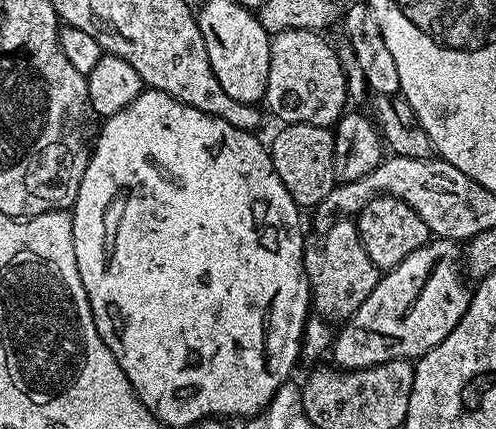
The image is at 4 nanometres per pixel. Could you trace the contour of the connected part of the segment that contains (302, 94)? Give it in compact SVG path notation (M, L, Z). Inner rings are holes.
M291 29L287 32L280 32L269 40L271 65L263 103L264 106L269 106L269 111L275 118L282 119L280 121L282 124L306 123L332 128L347 110L345 73L341 68L340 57L334 45L332 47L323 36L325 35L316 31Z

